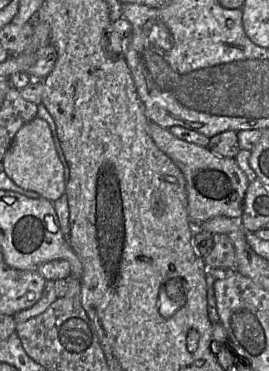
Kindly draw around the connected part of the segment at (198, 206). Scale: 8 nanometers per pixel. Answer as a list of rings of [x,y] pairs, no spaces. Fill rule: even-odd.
[[[149,122],[149,133],[158,148],[171,158],[184,174],[187,192],[187,210],[191,224],[200,226],[208,219],[223,216],[240,219],[244,210],[244,197],[250,183],[235,158],[214,154],[207,147],[175,137],[169,129]]]

